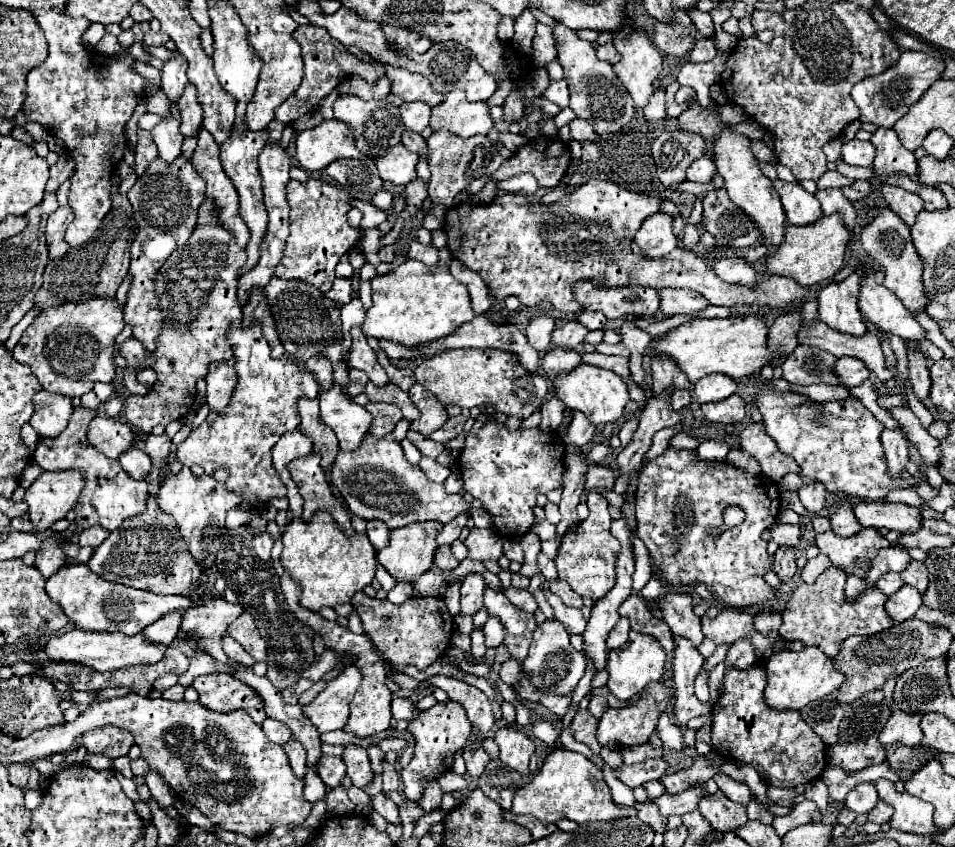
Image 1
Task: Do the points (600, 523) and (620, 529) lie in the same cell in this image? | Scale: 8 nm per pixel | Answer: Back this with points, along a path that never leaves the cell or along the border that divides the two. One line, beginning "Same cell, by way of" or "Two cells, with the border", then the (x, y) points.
Two cells, with the border (597, 602), (602, 597), (605, 597), (606, 593), (614, 587), (616, 580), (616, 559), (620, 550), (620, 542), (610, 531), (613, 521)

